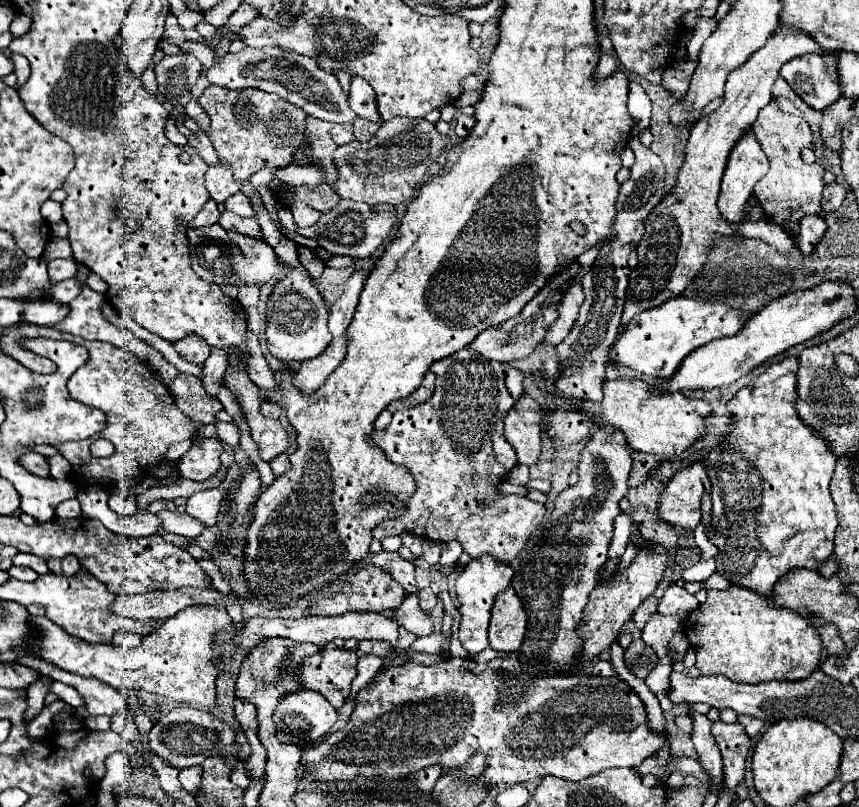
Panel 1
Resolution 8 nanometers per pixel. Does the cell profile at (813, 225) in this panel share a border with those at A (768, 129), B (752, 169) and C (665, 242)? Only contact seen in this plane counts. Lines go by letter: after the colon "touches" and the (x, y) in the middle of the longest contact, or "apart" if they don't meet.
A: touches (803, 217)
B: apart
C: touches (798, 247)

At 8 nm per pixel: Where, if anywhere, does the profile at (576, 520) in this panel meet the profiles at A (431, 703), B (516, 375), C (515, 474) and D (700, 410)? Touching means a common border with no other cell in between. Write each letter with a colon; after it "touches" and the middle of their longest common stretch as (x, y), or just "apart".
A: touches (556, 673)
B: apart
C: apart
D: touches (620, 431)

